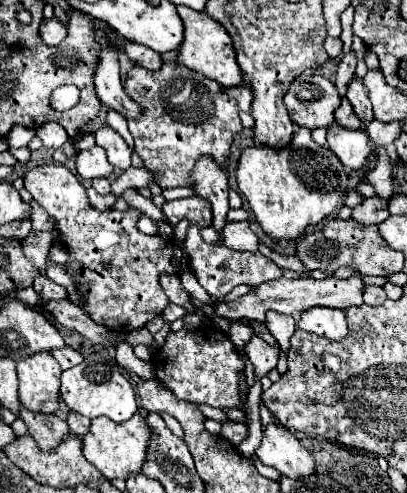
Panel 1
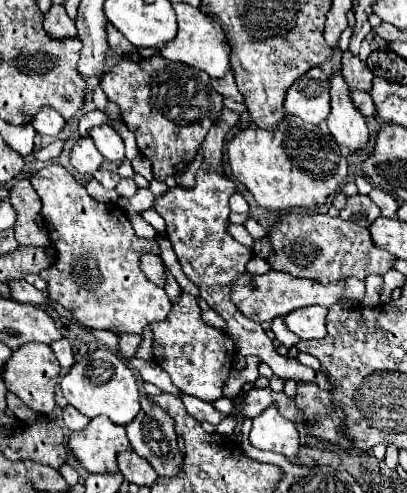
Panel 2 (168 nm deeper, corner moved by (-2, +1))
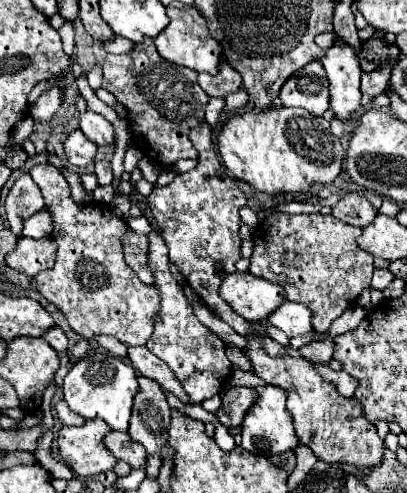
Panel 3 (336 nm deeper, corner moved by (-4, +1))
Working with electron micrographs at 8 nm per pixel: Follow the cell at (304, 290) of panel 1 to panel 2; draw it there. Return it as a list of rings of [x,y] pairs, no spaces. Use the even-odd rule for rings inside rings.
[[[268,271],[266,275],[260,277],[252,277],[248,273],[244,273],[232,287],[232,301],[234,305],[242,311],[242,315],[250,317],[256,323],[264,323],[264,321],[272,321],[278,315],[288,315],[290,311],[308,307],[308,305],[324,305],[330,307],[334,303],[360,303],[364,299],[364,283],[358,281],[356,277],[348,277],[346,281],[340,283],[328,283],[322,285],[314,279],[300,279],[300,277],[292,277],[288,273],[282,271]]]

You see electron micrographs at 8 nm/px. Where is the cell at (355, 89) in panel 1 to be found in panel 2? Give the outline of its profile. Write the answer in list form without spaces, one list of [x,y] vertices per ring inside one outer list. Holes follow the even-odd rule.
[[[350,51],[342,53],[342,77],[348,83],[350,91],[370,91],[372,87],[372,73],[368,67],[358,59],[358,55],[352,55]]]

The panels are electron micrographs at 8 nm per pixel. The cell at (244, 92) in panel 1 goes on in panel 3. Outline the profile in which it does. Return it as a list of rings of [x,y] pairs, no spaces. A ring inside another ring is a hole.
[[[224,59],[220,61],[220,71],[218,75],[208,75],[208,73],[200,73],[198,75],[198,85],[210,95],[210,97],[220,97],[224,99],[228,93],[234,93],[242,87],[242,79],[240,73],[236,69],[232,69]]]

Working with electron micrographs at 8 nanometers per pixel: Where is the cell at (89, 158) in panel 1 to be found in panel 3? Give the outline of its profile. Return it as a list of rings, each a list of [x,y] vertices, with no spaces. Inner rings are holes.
[[[76,129],[64,141],[64,151],[66,151],[66,159],[74,167],[86,167],[88,163],[94,161],[96,145],[80,129]]]

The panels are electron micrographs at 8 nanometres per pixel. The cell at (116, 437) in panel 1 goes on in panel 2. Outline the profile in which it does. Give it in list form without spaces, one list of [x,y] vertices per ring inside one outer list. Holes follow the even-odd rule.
[[[94,417],[86,429],[74,431],[68,449],[90,473],[118,473],[118,453],[132,451],[126,427],[110,423],[106,417]]]

